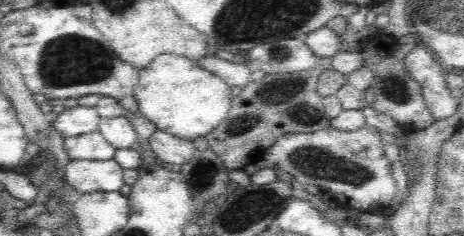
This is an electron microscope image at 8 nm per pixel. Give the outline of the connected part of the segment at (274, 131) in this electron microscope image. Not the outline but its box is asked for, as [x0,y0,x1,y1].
[207,58,332,169]

